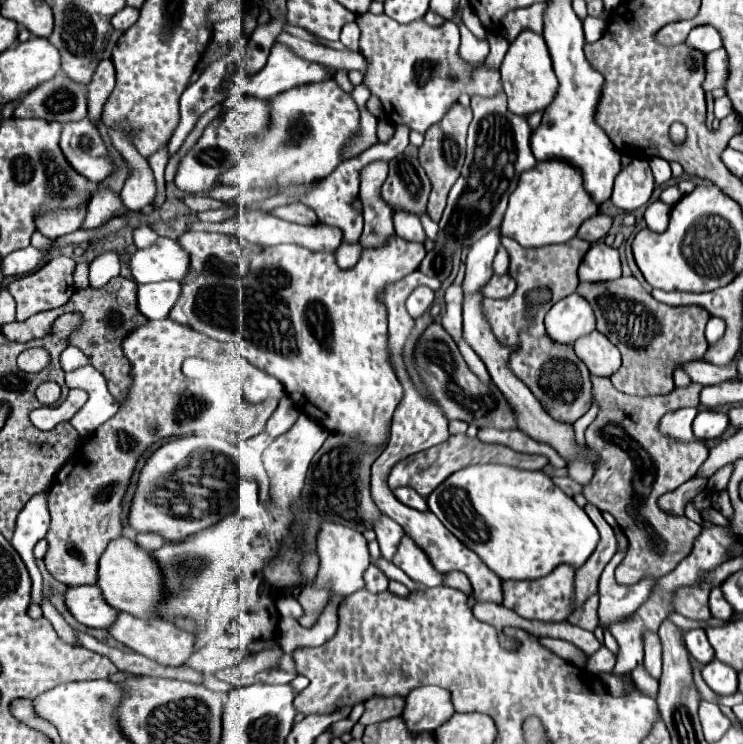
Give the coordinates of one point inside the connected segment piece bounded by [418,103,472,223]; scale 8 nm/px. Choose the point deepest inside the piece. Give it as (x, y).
(442, 155)

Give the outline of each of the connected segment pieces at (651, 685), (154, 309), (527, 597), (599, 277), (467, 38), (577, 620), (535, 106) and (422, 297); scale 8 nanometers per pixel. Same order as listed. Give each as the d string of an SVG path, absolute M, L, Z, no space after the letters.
M638 665L630 675L632 675L632 679L636 681L636 687L638 687L644 695L648 695L648 697L652 697L652 699L658 697L658 681L652 679L652 677L648 677L648 673L644 673L644 669L640 669L640 665Z
M160 281L138 285L138 307L148 319L166 319L182 293L180 281Z
M560 565L548 577L534 581L504 581L504 601L502 605L516 611L520 617L536 621L566 621L572 609L572 577L574 569L570 565Z
M598 241L590 247L578 269L580 281L592 281L592 283L618 279L620 275L622 275L622 265L618 249L608 247L604 241Z
M460 25L460 33L462 33L460 57L462 57L472 69L478 69L480 63L486 61L486 57L488 57L488 43L476 39L466 25Z
M592 595L586 603L584 609L578 609L572 617L568 617L568 623L574 623L586 631L594 631L596 627L596 609L598 609L598 595Z
M522 31L512 43L500 67L502 85L508 95L508 111L520 117L528 117L536 111L544 111L558 93L558 79L550 61L550 53L542 35L534 31Z
M430 287L414 289L414 293L408 297L408 313L414 319L418 319L430 309L432 301L434 301L434 291Z

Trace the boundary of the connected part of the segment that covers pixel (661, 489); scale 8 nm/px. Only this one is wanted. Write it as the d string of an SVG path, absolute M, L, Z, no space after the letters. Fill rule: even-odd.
M592 377L592 381L592 393L600 405L600 413L586 429L586 443L598 453L598 461L590 483L582 489L582 495L600 511L612 513L628 537L630 549L616 567L616 583L634 585L644 575L662 577L674 571L676 565L690 555L694 541L702 531L702 527L688 517L662 511L658 499L660 495L674 491L678 485L692 479L708 459L708 447L702 445L702 441L682 443L662 435L660 431L660 419L668 411L698 407L703 386L690 383L688 389L676 387L666 395L632 397L614 389L606 377Z

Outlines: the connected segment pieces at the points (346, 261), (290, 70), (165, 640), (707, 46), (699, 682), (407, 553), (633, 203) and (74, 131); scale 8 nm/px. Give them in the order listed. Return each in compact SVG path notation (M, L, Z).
M342 242L335 252L336 263L343 270L351 269L358 262L361 252L360 243L348 244Z
M274 43L262 71L246 79L244 91L258 99L272 99L288 89L332 79L326 65L302 59L288 45Z
M120 613L116 623L108 631L112 631L112 637L116 641L124 643L132 651L162 665L184 665L196 647L196 637L192 633L182 631L168 621L144 621L144 619L132 617L130 613Z
M712 25L694 27L686 41L688 41L688 45L692 45L692 49L700 49L704 53L710 53L710 51L716 51L722 47L722 37Z
M690 654L689 659L693 670L693 679L698 692L703 700L718 704L718 695L712 691L701 676L701 665Z
M404 535L404 541L400 541L400 549L396 553L396 559L392 559L392 561L416 583L422 583L426 587L442 585L444 575L434 573L428 557L424 557L424 553L420 553L420 549L416 549L416 543L406 535Z
M632 159L628 167L624 167L616 181L614 181L614 193L612 203L618 209L634 211L642 205L646 205L654 191L654 175L646 159Z
M90 119L66 123L60 137L60 149L72 169L92 183L106 179L112 171L106 145Z

